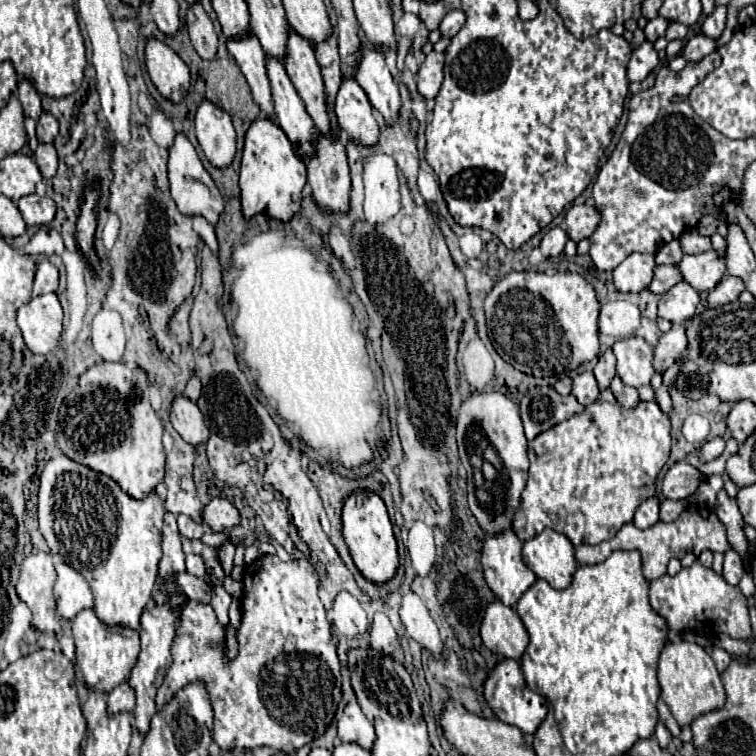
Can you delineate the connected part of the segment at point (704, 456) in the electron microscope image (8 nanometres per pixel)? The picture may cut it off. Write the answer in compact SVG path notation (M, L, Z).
M717 436L717 438L707 440L707 442L701 446L701 450L699 450L699 458L701 458L703 462L715 460L717 456L721 456L721 454L723 454L723 450L725 450L725 438Z

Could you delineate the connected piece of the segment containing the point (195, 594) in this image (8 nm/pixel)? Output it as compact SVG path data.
M187 572L173 574L173 580L179 584L179 588L185 592L185 596L189 600L195 600L199 604L211 604L211 588L205 580L191 576Z

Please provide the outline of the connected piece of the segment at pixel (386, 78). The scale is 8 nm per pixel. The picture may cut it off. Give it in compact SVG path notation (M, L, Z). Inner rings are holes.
M363 42L357 70L357 84L365 90L371 106L381 112L387 126L393 126L401 114L401 98L397 84L385 64L383 54Z

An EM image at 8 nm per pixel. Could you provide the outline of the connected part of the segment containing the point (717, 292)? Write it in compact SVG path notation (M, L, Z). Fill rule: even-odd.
M725 276L713 292L709 292L707 296L707 306L719 306L719 304L729 304L733 300L737 300L737 296L745 290L741 278L737 276Z

